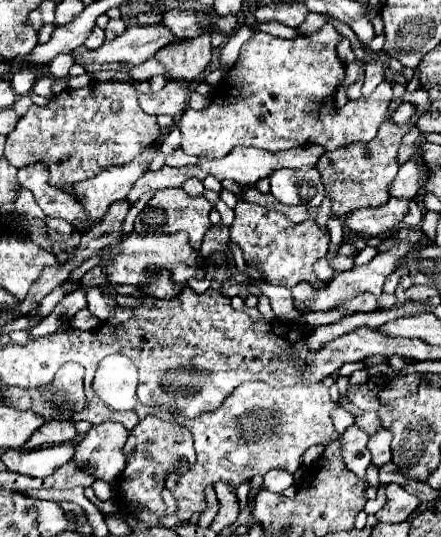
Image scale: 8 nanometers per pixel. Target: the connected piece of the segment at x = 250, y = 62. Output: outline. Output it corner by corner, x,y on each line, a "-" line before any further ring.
325,24
319,32
283,40
257,32
243,44
239,60
225,74
205,110
187,108
177,122
181,130
181,150
193,156
221,158
235,146
253,146
279,152
303,144
319,144
327,152
353,142
369,142
379,124
389,118
393,88
385,80
368,98
349,102
341,110
335,106
335,92
345,78
345,64
337,56
341,32

